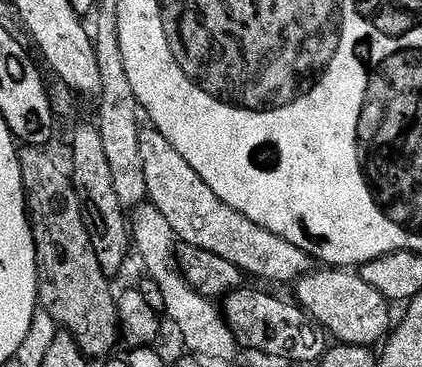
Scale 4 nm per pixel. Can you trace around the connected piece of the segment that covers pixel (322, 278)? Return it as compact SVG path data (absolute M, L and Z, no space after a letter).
M313 269L294 284L293 299L332 340L339 343L372 348L393 327L392 304L384 295L377 293L377 289L369 285L369 281L365 281L351 269Z

